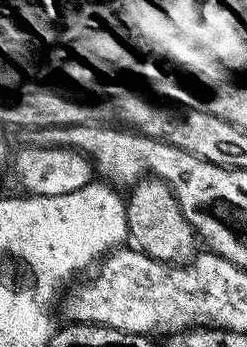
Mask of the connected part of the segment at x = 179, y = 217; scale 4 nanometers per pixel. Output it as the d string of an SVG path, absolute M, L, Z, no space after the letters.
M147 176L135 183L129 194L126 200L126 226L135 247L161 262L189 265L198 253L198 237L182 206L175 200L171 187L162 179Z

